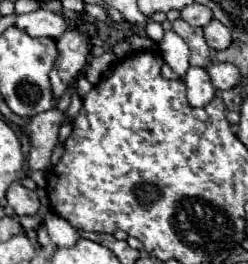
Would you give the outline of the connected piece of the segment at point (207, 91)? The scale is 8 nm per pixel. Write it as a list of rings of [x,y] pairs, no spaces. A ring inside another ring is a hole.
[[[190,66],[188,72],[186,72],[186,76],[184,76],[184,84],[186,84],[188,102],[194,108],[200,108],[200,106],[208,104],[216,96],[216,88],[212,86],[206,68],[194,68],[194,66]]]

